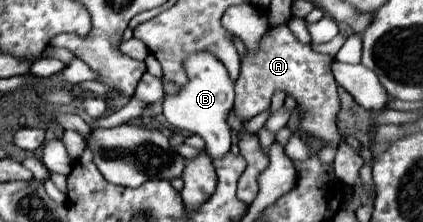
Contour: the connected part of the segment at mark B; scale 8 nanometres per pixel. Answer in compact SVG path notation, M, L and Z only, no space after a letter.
M197 52L187 58L185 70L191 82L185 84L179 94L167 96L163 100L163 116L175 128L199 134L205 140L207 154L211 158L223 158L231 148L231 128L227 124L227 114L231 112L235 98L233 82L227 74L227 68L213 54Z

